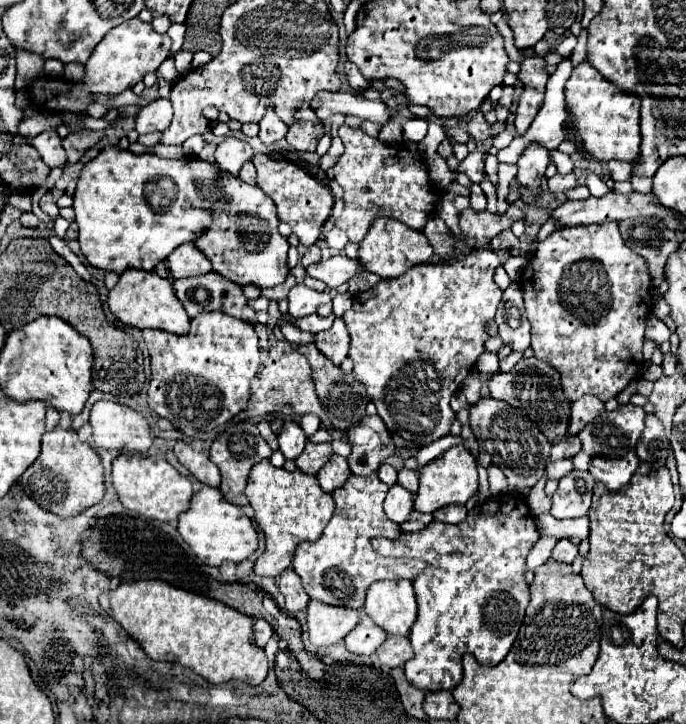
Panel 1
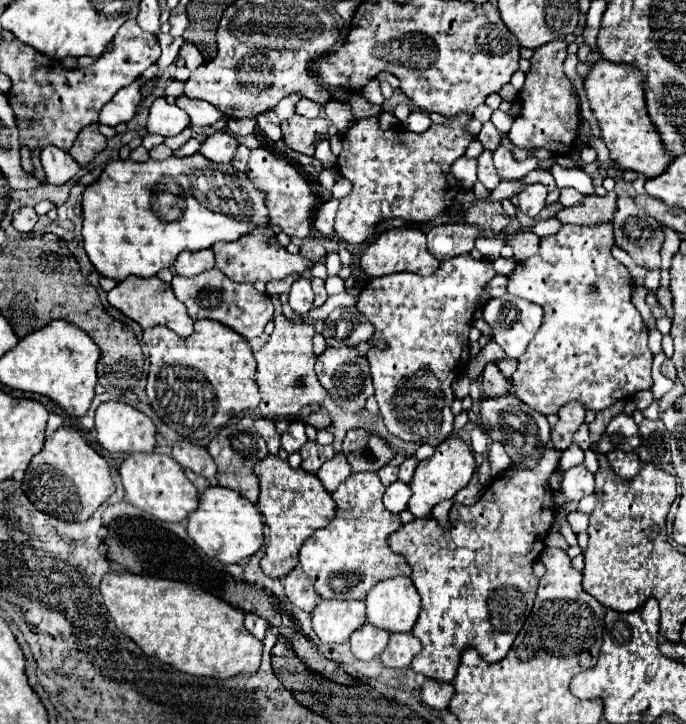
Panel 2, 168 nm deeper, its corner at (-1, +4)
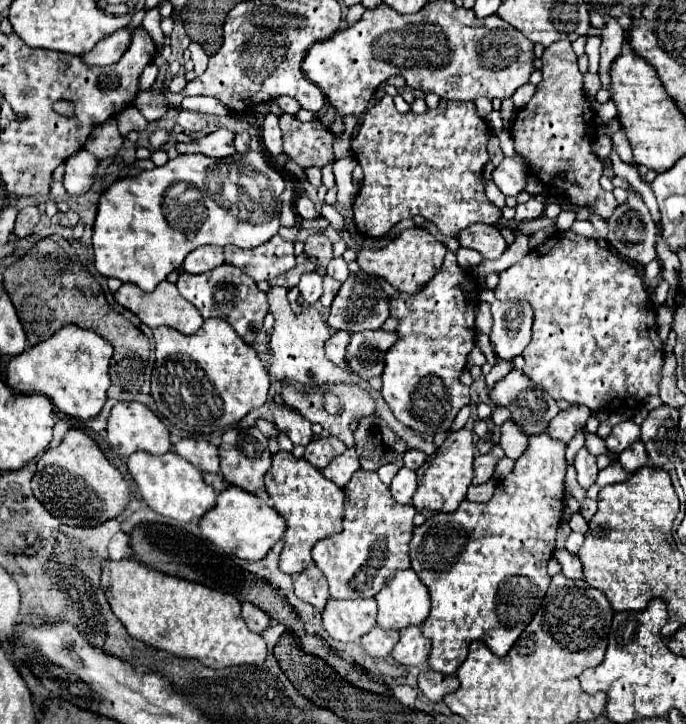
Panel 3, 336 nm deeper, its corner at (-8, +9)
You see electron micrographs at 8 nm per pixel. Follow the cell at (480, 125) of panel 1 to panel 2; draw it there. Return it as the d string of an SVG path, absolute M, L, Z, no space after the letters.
M486 122L478 134L478 140L482 142L484 148L488 150L496 150L496 146L500 144L500 132L496 130L496 126L492 122Z

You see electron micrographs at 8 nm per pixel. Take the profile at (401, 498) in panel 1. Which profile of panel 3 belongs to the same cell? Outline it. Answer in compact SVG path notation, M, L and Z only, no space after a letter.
M401 467L399 473L395 475L393 483L391 483L391 493L393 493L395 501L411 503L411 497L415 493L415 489L417 489L417 475L415 475L415 471Z

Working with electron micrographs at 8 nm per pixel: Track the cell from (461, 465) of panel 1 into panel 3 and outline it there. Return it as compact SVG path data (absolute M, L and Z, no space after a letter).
M459 429L453 431L431 457L427 457L427 461L417 471L419 487L413 495L413 507L419 513L453 513L457 509L457 505L465 499L467 487L473 479L473 449L473 431Z

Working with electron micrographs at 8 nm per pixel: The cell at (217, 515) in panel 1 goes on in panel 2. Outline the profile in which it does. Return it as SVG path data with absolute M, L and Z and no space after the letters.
M208 486L200 494L200 506L188 516L186 530L188 536L204 550L206 556L216 558L222 564L238 564L240 560L256 554L264 544L262 526L264 522L260 512L244 496L228 488Z

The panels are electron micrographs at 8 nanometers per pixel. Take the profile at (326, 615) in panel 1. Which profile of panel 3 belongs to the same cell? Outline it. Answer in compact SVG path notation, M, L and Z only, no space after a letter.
M329 599L323 611L323 627L335 641L359 641L375 627L375 615L375 599Z

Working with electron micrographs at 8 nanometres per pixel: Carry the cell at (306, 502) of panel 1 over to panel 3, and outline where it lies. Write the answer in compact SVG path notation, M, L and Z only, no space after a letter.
M279 451L273 455L271 469L265 477L265 487L273 501L275 511L287 519L287 531L283 537L285 547L281 553L279 567L287 575L301 573L313 563L311 559L313 545L319 539L327 539L343 531L341 523L343 523L345 493L333 481L325 479L325 475L317 467L309 465L305 459L293 457L289 451Z

